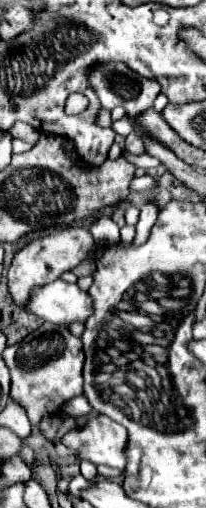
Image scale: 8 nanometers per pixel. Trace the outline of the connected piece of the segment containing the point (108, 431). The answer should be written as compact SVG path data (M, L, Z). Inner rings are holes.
M89 416L83 430L75 430L73 436L63 436L61 442L67 448L79 452L79 460L89 460L93 464L105 464L111 468L125 470L125 446L127 430L107 416Z

